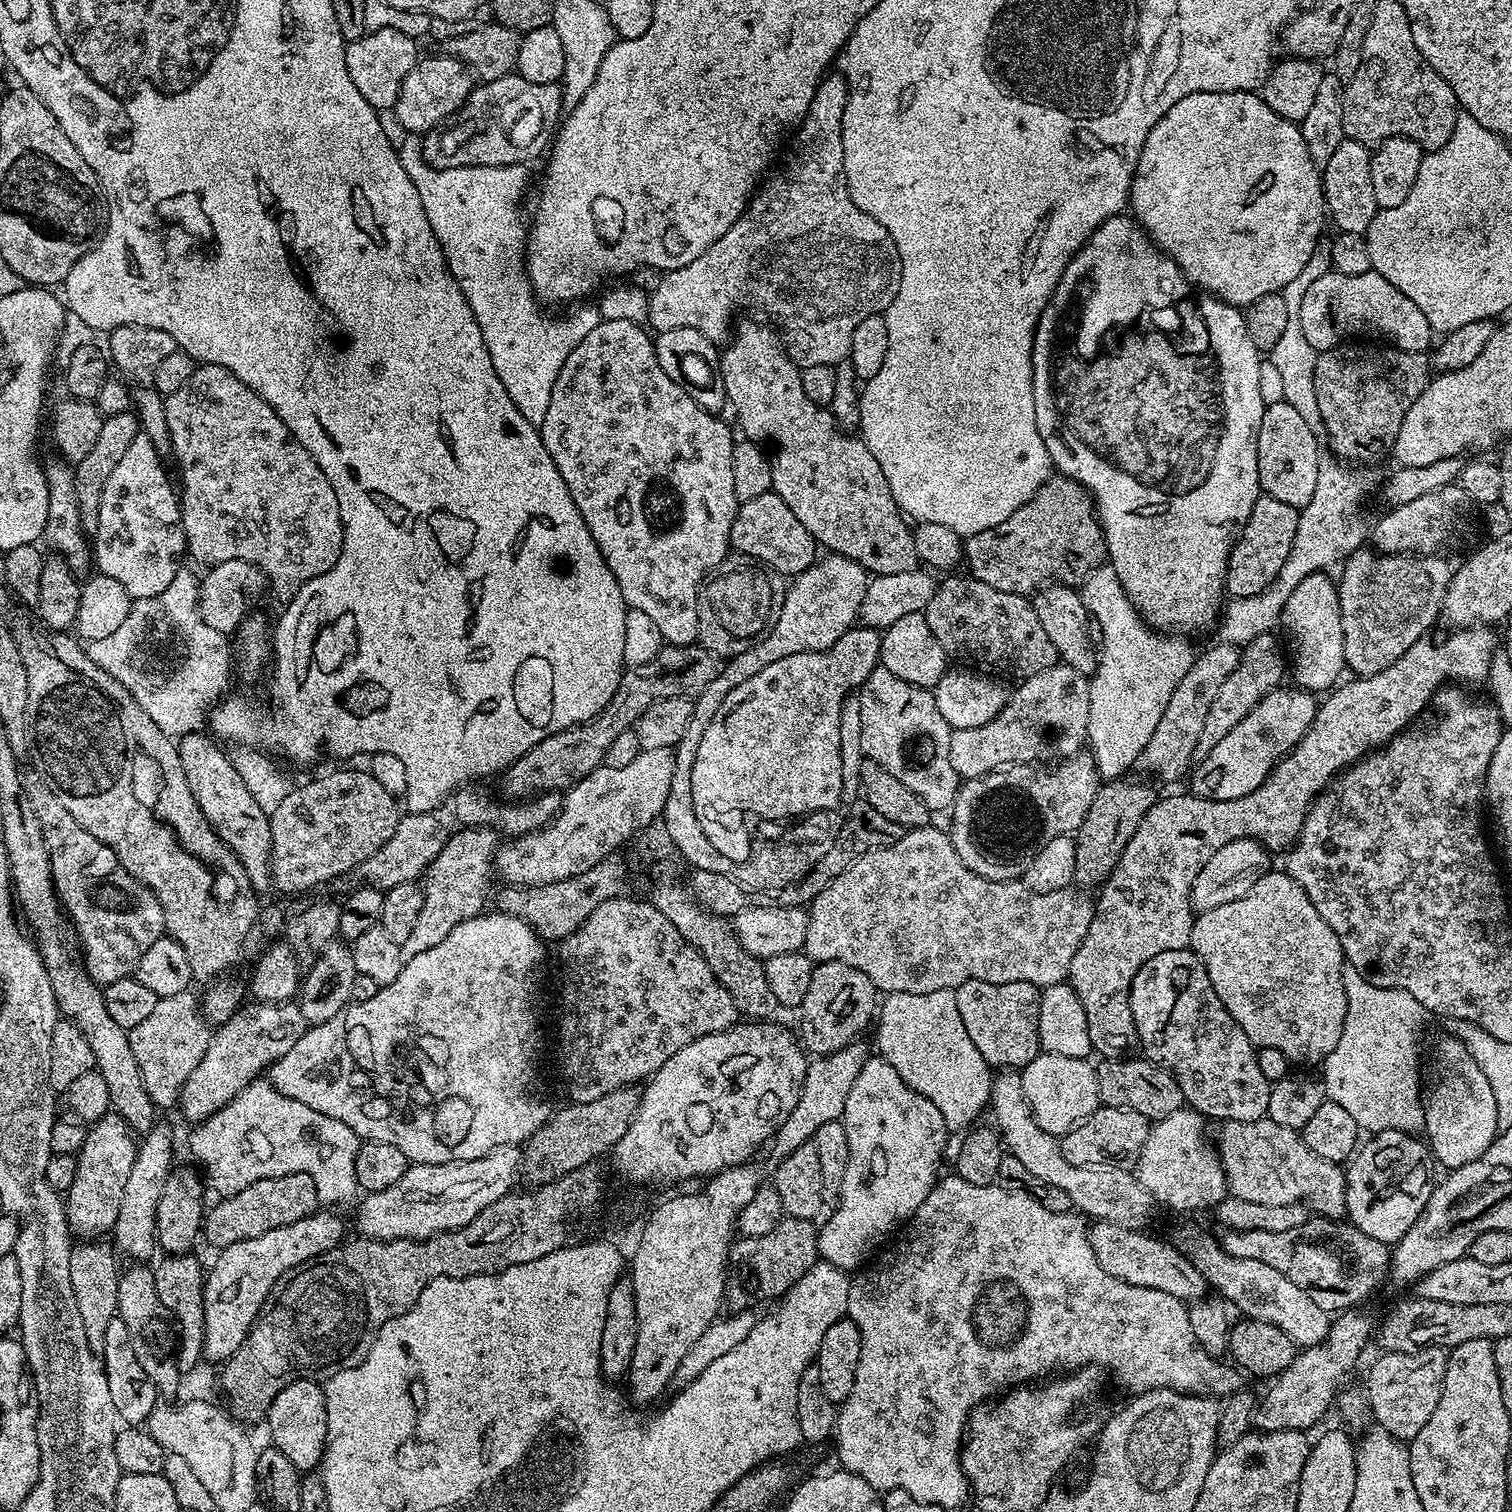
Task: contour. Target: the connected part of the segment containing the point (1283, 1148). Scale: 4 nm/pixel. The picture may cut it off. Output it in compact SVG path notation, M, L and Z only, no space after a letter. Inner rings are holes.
M1267 1118L1254 1122L1225 1120L1219 1128L1220 1165L1229 1193L1235 1199L1258 1202L1262 1206L1303 1202L1317 1217L1334 1221L1345 1215L1345 1169L1326 1158L1318 1158L1297 1129L1278 1126L1278 1122Z

